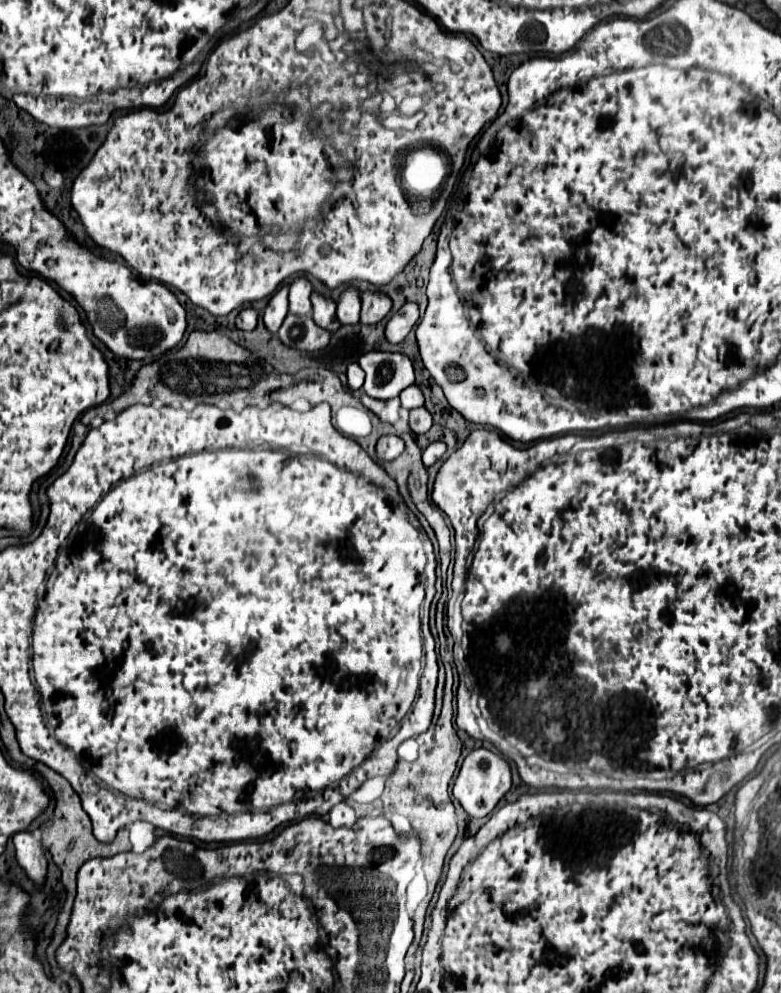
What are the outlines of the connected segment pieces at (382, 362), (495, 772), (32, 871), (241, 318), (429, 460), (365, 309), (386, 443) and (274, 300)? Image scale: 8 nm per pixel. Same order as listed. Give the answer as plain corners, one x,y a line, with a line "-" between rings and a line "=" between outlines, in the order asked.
368,351
358,359
366,379
362,389
374,399
392,399
414,383
412,361
404,353
=
474,749
464,759
458,777
454,781
452,793
470,817
486,817
488,813
492,813
498,801
508,793
510,787
512,787
512,777
510,777
510,765
506,760
488,749
=
20,831
14,835
16,859
34,883
42,883
46,877
46,857
40,841
30,831
=
242,309
236,317
236,327
242,331
252,331
256,327
256,321
258,321
256,309
=
434,441
434,443
430,443
430,445
426,447
426,451
422,453
424,465
426,465
426,467
434,465
444,453
446,453
446,443
442,443
442,441
=
364,291
362,293
362,313
360,321
362,323
378,323
388,315
392,307
392,301
388,295
378,293
378,291
=
384,435
376,443
376,455
380,461
392,461
404,451
404,441
396,435
=
282,285
268,301
264,309
264,325
270,333
276,333
280,329
280,323
284,321
288,313
288,285

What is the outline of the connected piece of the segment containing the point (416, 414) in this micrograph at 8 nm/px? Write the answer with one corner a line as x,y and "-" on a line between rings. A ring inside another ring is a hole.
426,407
412,409
412,411
410,411
410,429
412,429
416,435
426,433
430,427
432,427
432,415
426,411

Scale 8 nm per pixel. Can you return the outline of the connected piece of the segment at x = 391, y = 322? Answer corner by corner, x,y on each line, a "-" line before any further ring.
404,303
386,323
384,335
390,343
400,343
410,333
410,329
418,321
418,305
416,303

